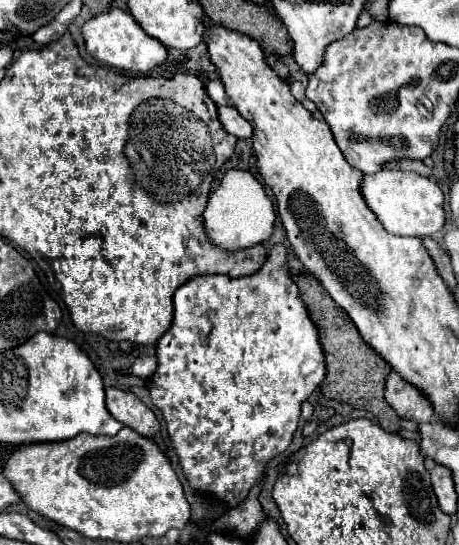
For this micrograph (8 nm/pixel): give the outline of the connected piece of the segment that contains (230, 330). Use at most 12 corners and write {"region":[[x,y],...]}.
{"region":[[276,244],[198,276],[146,380],[194,492],[238,506],[324,380]]}

